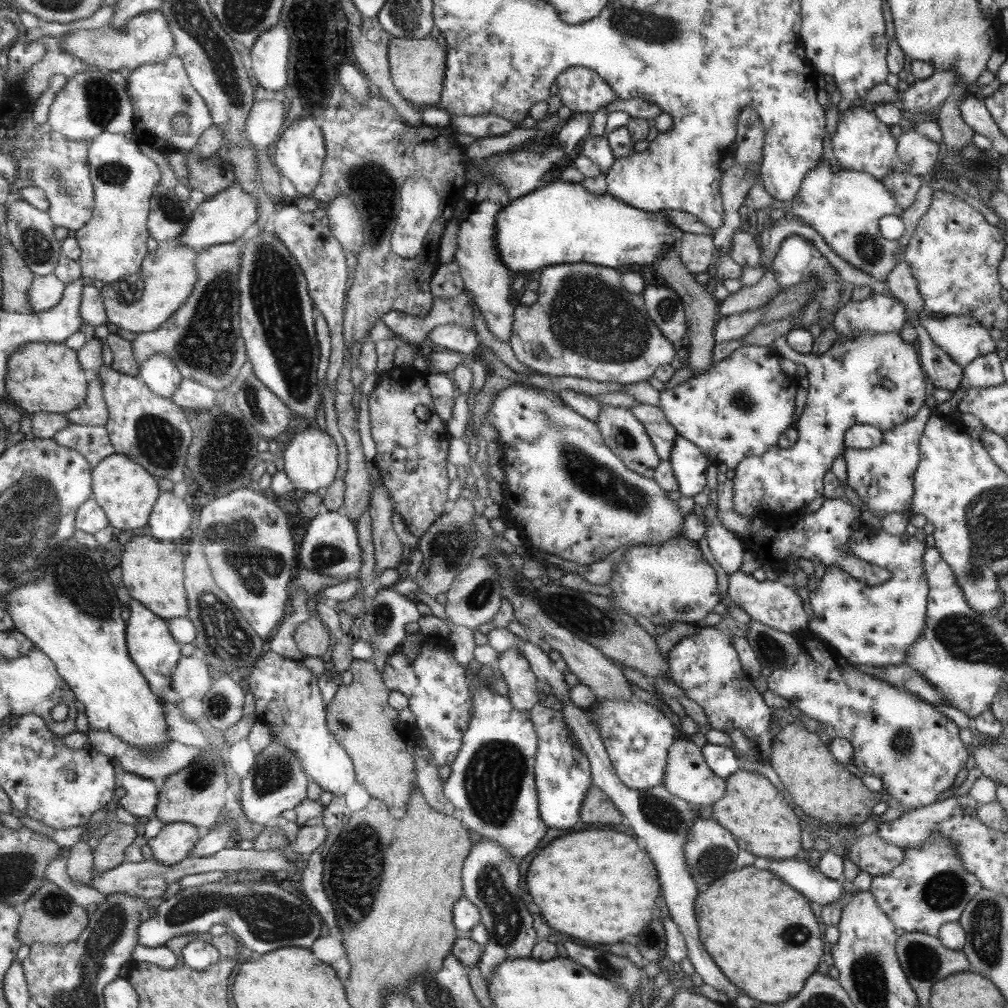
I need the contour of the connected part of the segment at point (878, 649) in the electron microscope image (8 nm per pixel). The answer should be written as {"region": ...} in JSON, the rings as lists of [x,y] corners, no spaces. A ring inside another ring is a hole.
{"region":[[[855,532],[848,539],[848,552],[886,569],[891,578],[881,585],[869,586],[842,567],[828,567],[818,588],[810,593],[807,609],[813,612],[813,621],[809,622],[809,631],[830,644],[850,664],[876,667],[904,664],[907,651],[927,628],[929,582],[926,582],[925,566],[922,566],[924,550],[924,541],[908,536],[907,532],[894,542],[886,532]]]}

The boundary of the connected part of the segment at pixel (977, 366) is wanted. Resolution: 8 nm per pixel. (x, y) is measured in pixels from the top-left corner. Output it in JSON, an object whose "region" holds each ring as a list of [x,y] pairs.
{"region":[[[990,352],[986,356],[978,356],[963,368],[962,386],[964,393],[968,388],[1003,387],[1002,360],[997,352]]]}

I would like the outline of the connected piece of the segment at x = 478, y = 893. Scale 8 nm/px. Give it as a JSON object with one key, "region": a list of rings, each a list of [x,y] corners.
{"region":[[[482,837],[477,844],[472,845],[472,852],[468,855],[467,861],[464,864],[464,897],[478,907],[481,922],[487,927],[489,939],[478,964],[481,975],[485,980],[488,980],[488,977],[494,973],[496,965],[516,958],[528,958],[537,945],[536,932],[534,932],[534,926],[532,926],[532,916],[526,910],[522,898],[516,896],[516,888],[520,884],[520,878],[522,878],[522,874],[520,874],[517,860],[496,839]]]}

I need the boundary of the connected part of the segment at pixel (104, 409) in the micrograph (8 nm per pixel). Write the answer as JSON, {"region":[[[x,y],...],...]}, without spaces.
{"region":[[[99,375],[92,376],[91,389],[88,393],[88,400],[80,409],[68,412],[68,419],[71,423],[81,425],[108,426],[110,421],[110,406],[104,394]]]}

